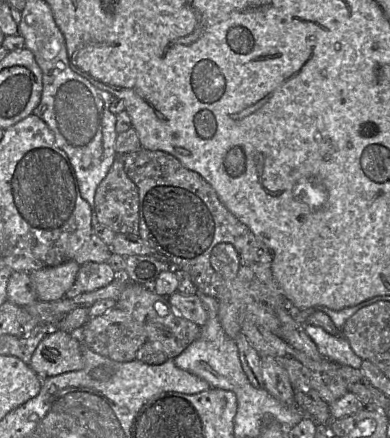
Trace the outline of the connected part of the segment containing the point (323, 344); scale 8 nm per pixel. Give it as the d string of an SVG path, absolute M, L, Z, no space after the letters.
M305 324L304 330L316 344L323 358L338 365L347 365L355 369L360 368L363 359L352 350L344 337L333 336L327 333L323 328L311 324Z

